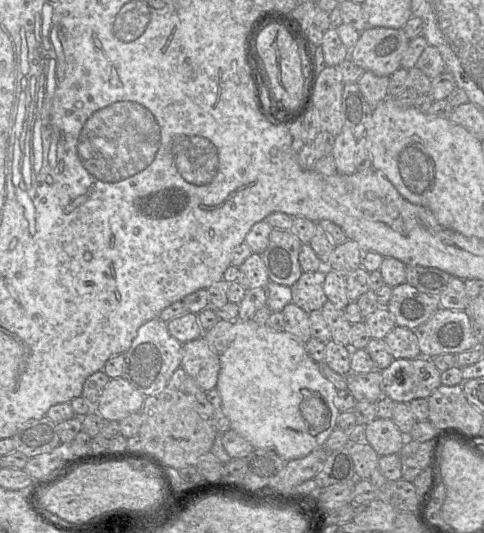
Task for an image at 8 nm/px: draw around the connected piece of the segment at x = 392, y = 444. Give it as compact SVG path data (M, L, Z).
M375 418L365 425L365 441L378 456L398 454L406 442L406 435L392 419Z

